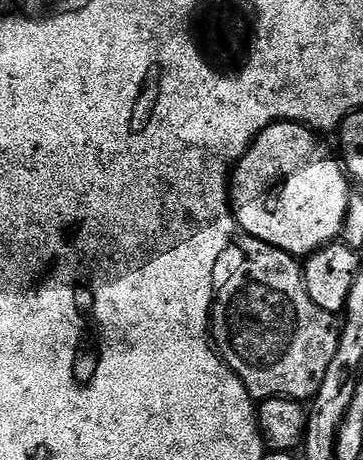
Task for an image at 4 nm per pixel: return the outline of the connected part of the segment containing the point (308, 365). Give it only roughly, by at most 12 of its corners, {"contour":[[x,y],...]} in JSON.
{"contour":[[238,237],[211,338],[254,400],[311,400],[341,339],[303,266]]}

